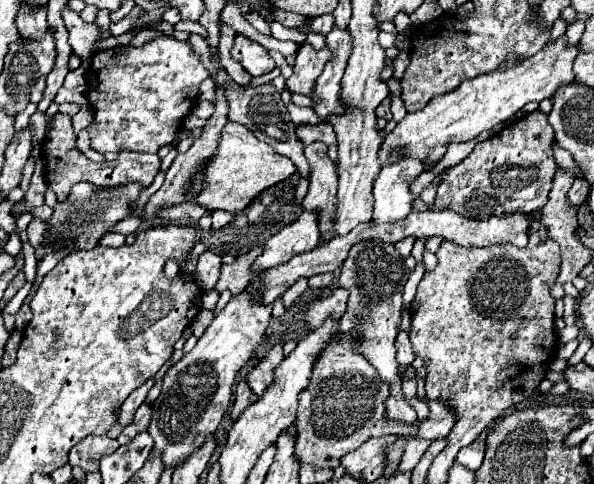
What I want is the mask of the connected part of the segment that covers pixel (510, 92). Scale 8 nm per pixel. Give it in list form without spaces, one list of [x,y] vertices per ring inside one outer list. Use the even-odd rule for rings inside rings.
[[[559,37],[555,43],[545,45],[539,53],[521,63],[517,63],[515,57],[509,57],[505,69],[463,81],[463,85],[459,85],[455,91],[431,99],[425,109],[407,113],[403,121],[399,121],[397,127],[383,139],[379,149],[381,165],[391,165],[391,155],[397,151],[395,147],[401,147],[401,159],[415,157],[425,165],[437,165],[443,159],[449,143],[471,141],[483,131],[493,129],[497,123],[513,117],[525,103],[543,101],[545,97],[551,97],[557,87],[573,83],[575,73],[571,65],[575,55],[577,47],[567,47],[565,37]]]

